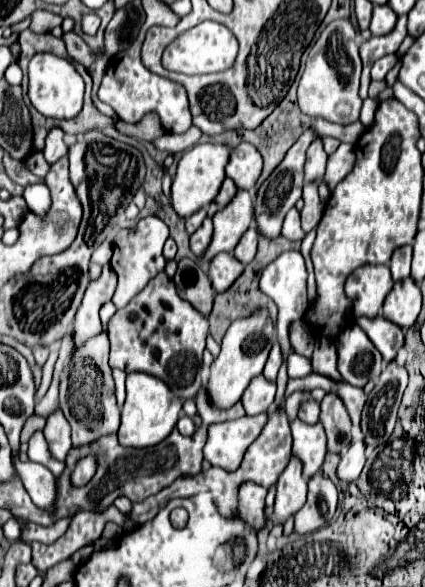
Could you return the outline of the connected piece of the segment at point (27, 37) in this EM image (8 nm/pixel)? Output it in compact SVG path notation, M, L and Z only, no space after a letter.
M23 30L19 34L19 46L21 46L21 54L17 58L17 64L21 66L23 74L27 72L29 58L33 58L33 54L37 52L51 52L55 56L67 56L63 40L55 38L53 34L35 34L31 30Z

